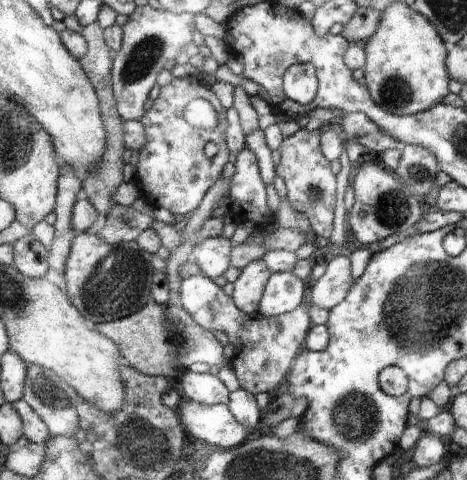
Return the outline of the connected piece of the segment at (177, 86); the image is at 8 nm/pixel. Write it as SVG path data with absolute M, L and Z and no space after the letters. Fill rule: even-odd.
M199 76L175 78L169 85L161 90L161 95L155 100L155 105L142 118L142 123L147 130L148 143L141 151L140 160L137 164L136 178L144 197L154 207L165 207L175 214L186 214L195 212L207 199L208 192L212 191L224 176L224 164L228 161L227 142L227 110L222 106L218 94L212 87L203 86ZM204 99L212 102L218 114L220 114L220 126L214 130L204 130L192 126L186 118L184 111L192 100ZM192 134L200 134L207 143L214 143L219 151L213 158L196 160L188 154L180 154L180 144L186 142Z

